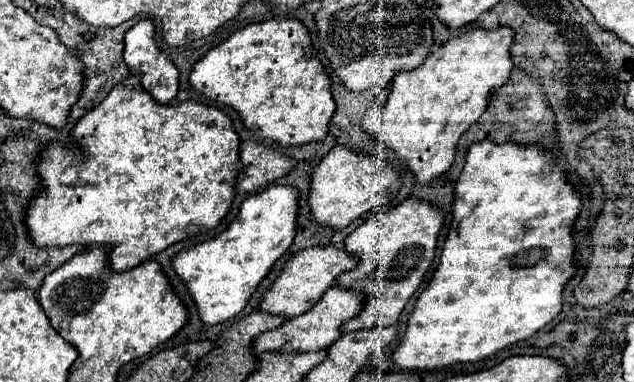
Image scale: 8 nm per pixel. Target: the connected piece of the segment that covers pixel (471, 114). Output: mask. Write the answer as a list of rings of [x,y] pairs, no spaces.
[[[495,28],[495,30],[469,30],[445,44],[435,44],[429,52],[429,58],[415,70],[399,72],[391,80],[391,94],[383,108],[381,122],[373,122],[373,116],[363,116],[361,128],[381,140],[413,174],[417,184],[431,184],[439,176],[443,176],[455,158],[455,146],[459,136],[483,114],[487,102],[493,94],[493,88],[503,86],[509,80],[513,70],[513,62],[509,56],[509,46],[513,42],[511,28]]]

